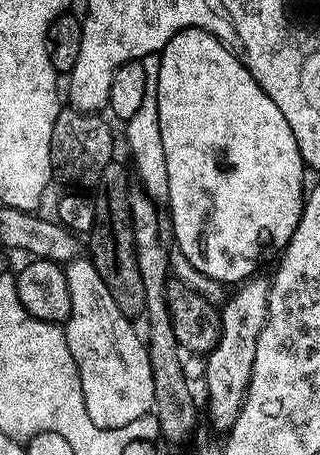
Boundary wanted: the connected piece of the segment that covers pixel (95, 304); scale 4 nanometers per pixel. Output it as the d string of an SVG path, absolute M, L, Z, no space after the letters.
M80 256L66 263L67 283L69 284L69 300L71 315L65 323L65 333L69 352L73 352L73 360L79 373L78 386L83 393L83 410L89 412L92 426L97 428L121 428L134 426L148 413L152 413L155 405L155 377L151 371L151 356L142 337L135 335L132 319L121 312L117 300L113 300L105 280L91 263L90 257Z

